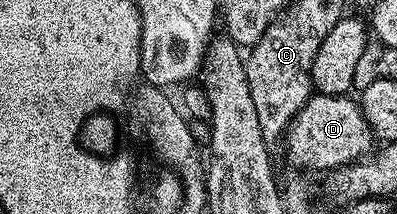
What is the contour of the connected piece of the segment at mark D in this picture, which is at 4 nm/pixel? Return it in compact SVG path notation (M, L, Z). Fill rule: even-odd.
M323 93L310 97L285 130L285 157L297 169L332 171L374 152L375 138L360 104L352 96Z

